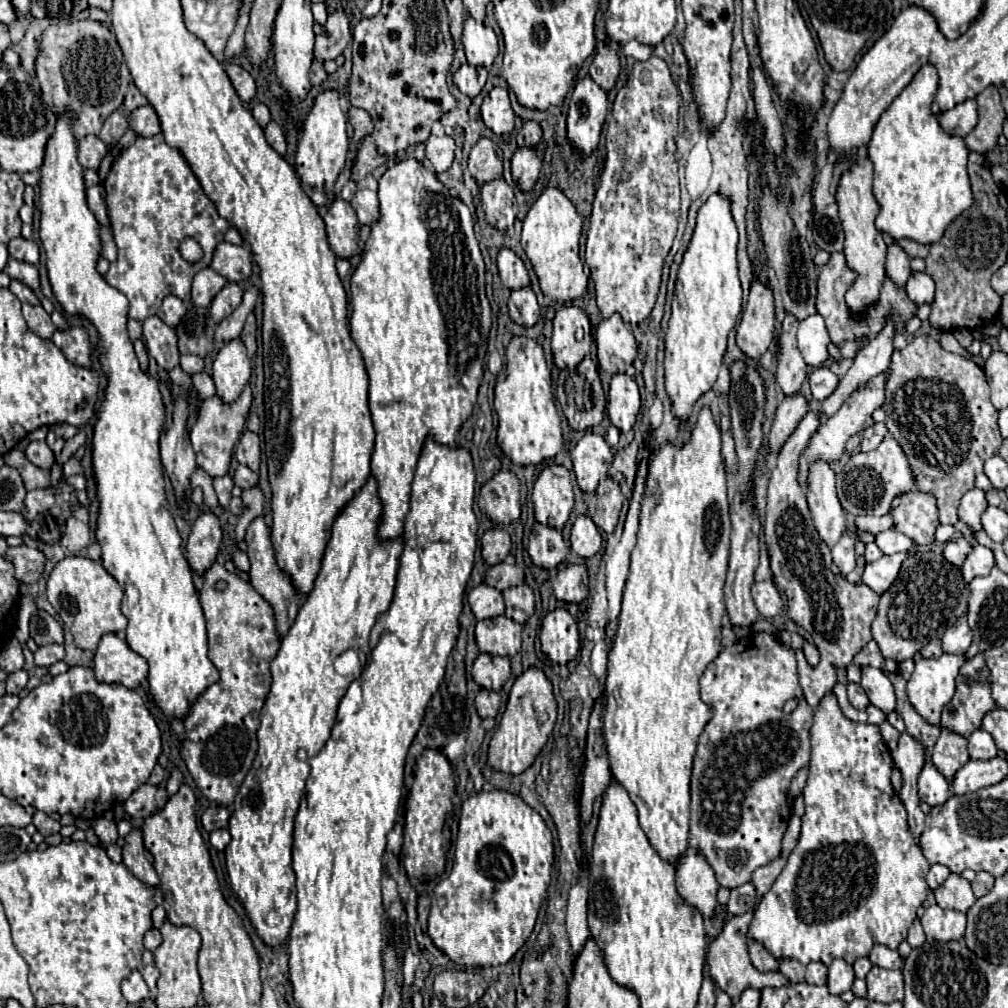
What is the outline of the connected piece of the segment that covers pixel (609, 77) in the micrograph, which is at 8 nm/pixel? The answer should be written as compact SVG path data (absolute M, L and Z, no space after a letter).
M603 46L601 50L597 50L595 60L591 62L589 76L595 84L599 84L603 90L609 92L617 82L619 70L621 70L621 66L619 66L617 52L611 46Z

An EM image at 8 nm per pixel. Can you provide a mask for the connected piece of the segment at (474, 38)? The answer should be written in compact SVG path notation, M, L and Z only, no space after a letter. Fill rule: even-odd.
M469 18L463 26L463 46L465 46L467 62L471 66L491 68L495 56L499 54L497 36L493 28L479 24L473 18Z

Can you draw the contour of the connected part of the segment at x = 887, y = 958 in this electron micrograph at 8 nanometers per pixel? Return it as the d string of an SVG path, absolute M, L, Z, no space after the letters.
M881 944L873 946L869 958L875 966L881 966L881 968L901 968L903 966L903 960L897 954L897 950L891 950L891 948L881 946Z

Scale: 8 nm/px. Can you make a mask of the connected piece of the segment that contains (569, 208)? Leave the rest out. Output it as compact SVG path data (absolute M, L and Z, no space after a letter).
M553 186L543 190L543 194L537 198L523 220L521 246L533 264L543 294L549 296L553 302L577 300L587 290L587 276L579 258L581 226L583 220L577 214L573 202L559 188Z

